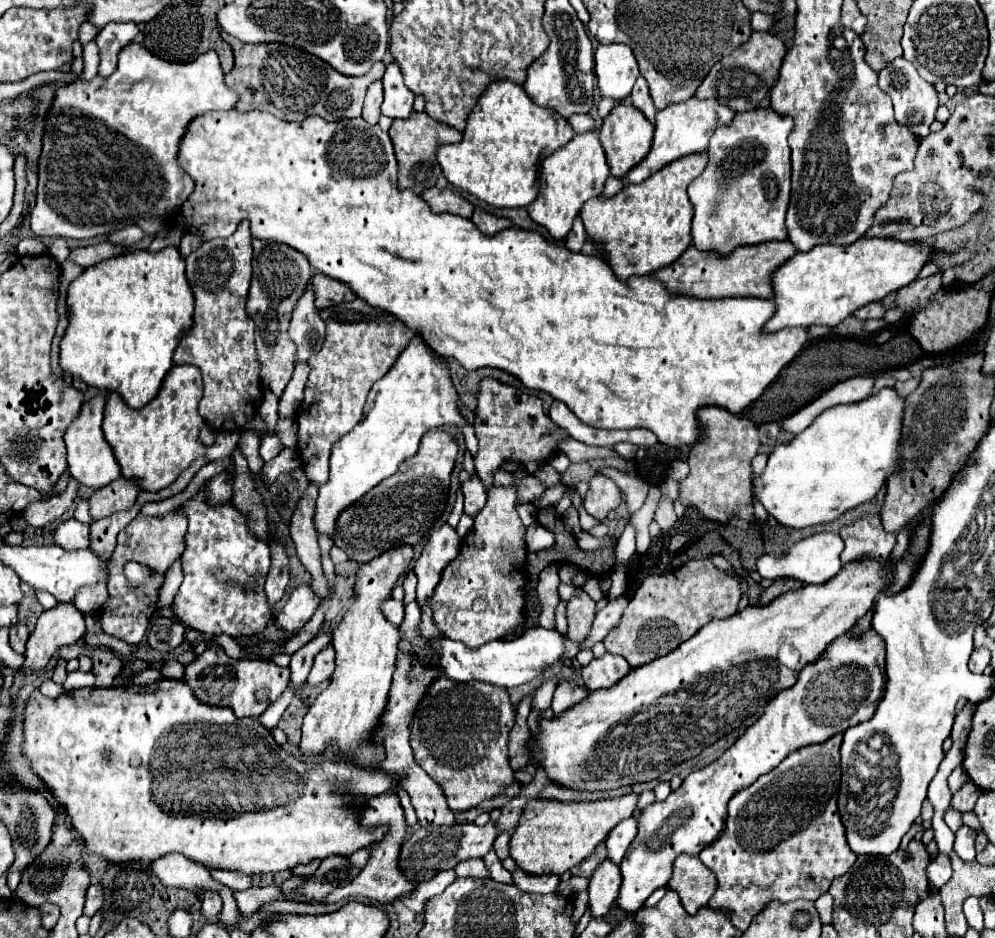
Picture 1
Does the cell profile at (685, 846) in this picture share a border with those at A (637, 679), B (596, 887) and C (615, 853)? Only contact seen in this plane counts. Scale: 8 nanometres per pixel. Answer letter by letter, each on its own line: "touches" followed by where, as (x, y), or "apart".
A: touches (803, 667)
B: touches (619, 885)
C: touches (632, 839)

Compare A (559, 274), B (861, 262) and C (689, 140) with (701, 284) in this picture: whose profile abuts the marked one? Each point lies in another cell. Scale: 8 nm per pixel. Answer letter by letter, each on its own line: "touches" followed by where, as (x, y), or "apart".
A: touches (706, 298)
B: touches (775, 269)
C: apart

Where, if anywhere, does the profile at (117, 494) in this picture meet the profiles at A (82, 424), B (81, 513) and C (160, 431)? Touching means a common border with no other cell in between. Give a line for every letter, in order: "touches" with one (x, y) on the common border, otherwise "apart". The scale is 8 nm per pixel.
A: touches (106, 484)
B: touches (88, 508)
C: touches (133, 480)

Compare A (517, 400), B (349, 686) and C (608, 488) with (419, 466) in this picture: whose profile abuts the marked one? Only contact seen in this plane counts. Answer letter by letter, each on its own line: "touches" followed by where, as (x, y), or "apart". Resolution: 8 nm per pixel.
A: apart
B: touches (385, 551)
C: apart

